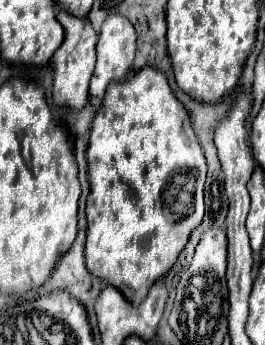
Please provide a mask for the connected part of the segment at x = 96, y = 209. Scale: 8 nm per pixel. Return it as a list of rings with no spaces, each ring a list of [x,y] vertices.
[[[144,67],[136,71],[134,77],[108,85],[102,107],[92,121],[86,159],[90,181],[90,195],[86,201],[86,267],[92,275],[116,287],[132,305],[138,305],[148,289],[174,267],[190,233],[202,223],[206,213],[206,159],[190,115],[174,97],[162,71]]]

